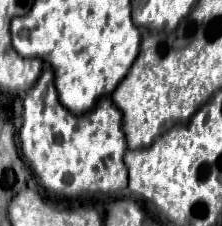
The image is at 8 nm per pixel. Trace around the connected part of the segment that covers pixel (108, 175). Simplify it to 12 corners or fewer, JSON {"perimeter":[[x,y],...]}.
{"perimeter":[[51,68],[27,90],[21,154],[61,198],[127,188],[119,108],[75,116]]}

